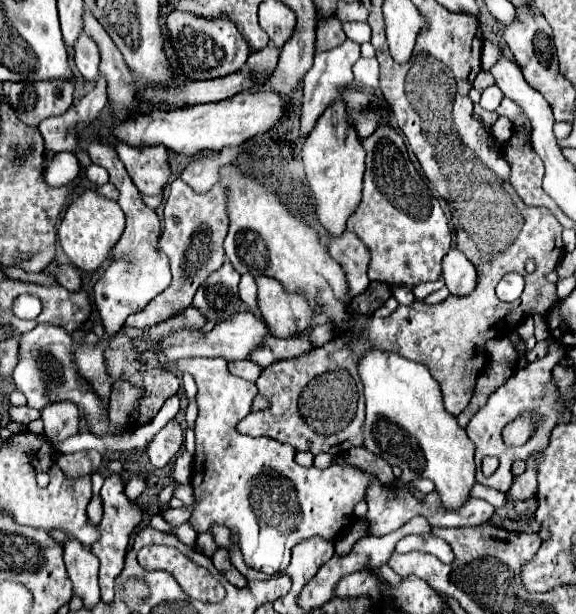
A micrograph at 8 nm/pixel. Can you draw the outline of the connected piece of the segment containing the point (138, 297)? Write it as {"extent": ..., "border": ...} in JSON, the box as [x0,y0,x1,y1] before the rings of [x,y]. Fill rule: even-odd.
{"extent":[88,138,172,338],"border":[[[96,138],[96,140],[88,142],[88,154],[94,164],[108,170],[110,182],[120,192],[118,206],[126,214],[126,228],[124,228],[122,238],[118,240],[118,244],[112,250],[110,266],[106,268],[104,276],[94,286],[96,308],[100,312],[108,338],[112,338],[124,326],[124,322],[130,314],[142,310],[142,306],[146,306],[154,296],[158,296],[160,292],[164,292],[170,286],[172,276],[170,276],[168,258],[162,254],[162,250],[158,250],[160,220],[158,220],[156,212],[142,202],[142,194],[134,186],[132,178],[128,176],[126,168],[122,166],[118,154],[114,154],[114,146],[104,138]]]}

